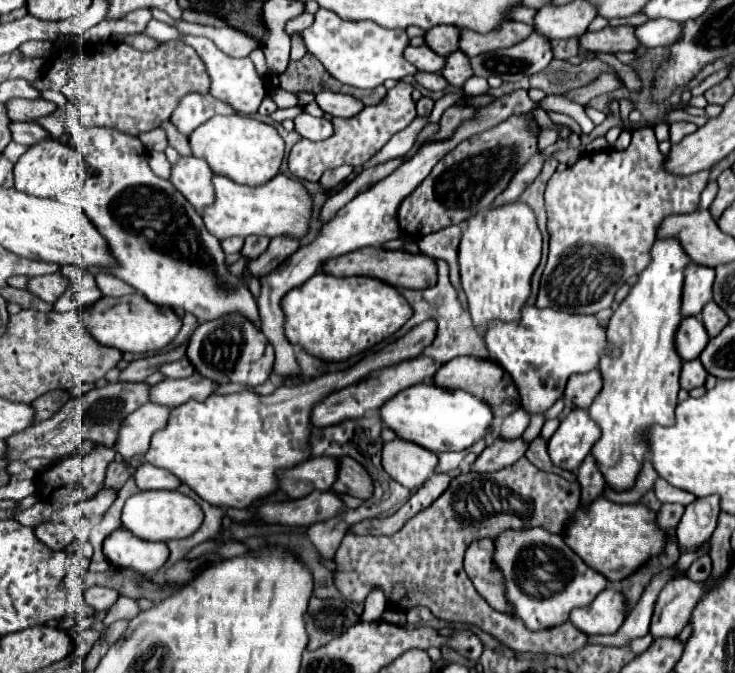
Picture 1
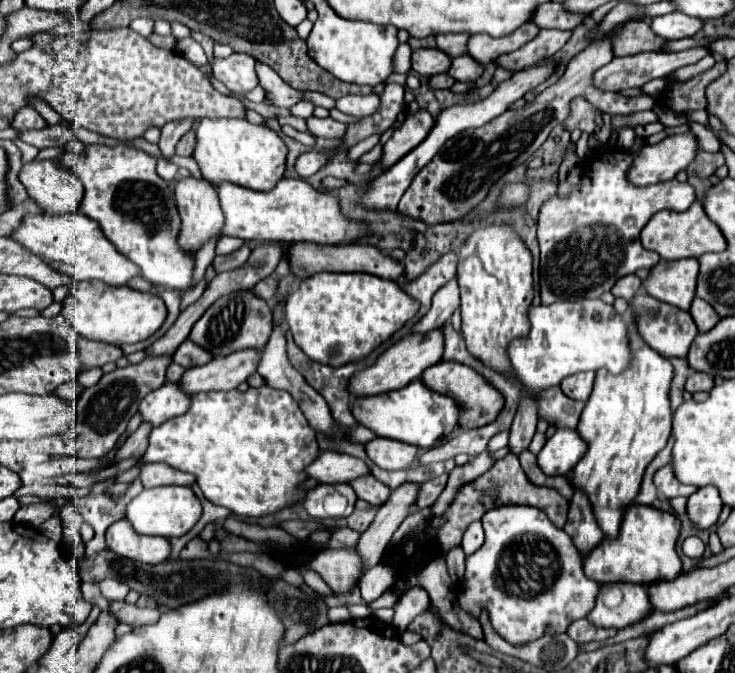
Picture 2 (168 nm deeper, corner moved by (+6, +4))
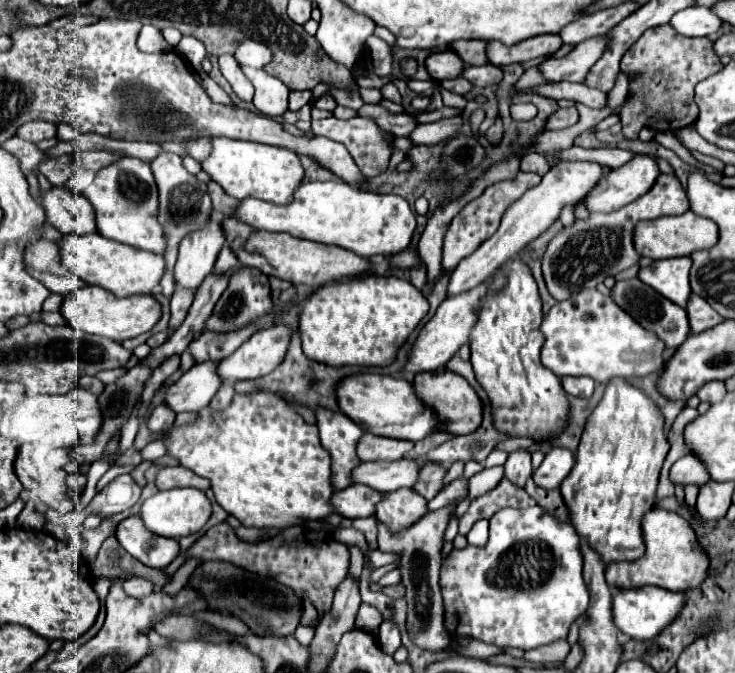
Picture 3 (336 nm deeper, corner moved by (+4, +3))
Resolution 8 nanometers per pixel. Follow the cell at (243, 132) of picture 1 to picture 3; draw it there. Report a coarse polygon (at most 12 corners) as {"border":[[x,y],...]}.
{"border":[[214,139],[202,169],[236,199],[288,205],[296,153]]}

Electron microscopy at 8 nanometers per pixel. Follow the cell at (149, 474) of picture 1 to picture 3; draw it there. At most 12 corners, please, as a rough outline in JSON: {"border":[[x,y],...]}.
{"border":[[164,467],[158,489],[196,487],[206,491],[210,481],[186,467]]}

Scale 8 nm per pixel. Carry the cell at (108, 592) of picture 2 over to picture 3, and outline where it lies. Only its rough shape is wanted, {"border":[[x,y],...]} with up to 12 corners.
{"border":[[128,577],[124,591],[130,597],[146,597],[154,583],[144,577]]}

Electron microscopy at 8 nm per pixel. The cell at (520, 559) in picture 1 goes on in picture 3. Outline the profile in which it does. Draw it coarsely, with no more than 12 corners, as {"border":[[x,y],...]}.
{"border":[[500,509],[440,569],[454,637],[524,651],[588,607],[580,537]]}

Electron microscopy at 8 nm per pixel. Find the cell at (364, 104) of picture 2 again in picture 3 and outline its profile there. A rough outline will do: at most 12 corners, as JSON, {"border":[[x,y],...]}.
{"border":[[364,105],[358,115],[372,117],[384,131],[408,137],[420,125],[412,113],[390,113]]}

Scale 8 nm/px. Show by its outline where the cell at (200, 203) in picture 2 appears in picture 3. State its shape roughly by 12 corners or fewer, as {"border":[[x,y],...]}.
{"border":[[222,219],[184,237],[176,285],[196,291],[212,273],[222,245]]}

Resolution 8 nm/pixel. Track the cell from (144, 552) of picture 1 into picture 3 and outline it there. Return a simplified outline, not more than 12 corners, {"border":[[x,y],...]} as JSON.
{"border":[[138,515],[118,523],[116,539],[134,559],[166,569],[176,539],[152,533]]}

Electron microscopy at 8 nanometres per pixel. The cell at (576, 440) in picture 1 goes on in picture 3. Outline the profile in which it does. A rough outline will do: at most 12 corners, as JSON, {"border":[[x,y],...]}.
{"border":[[552,447],[532,479],[546,491],[558,489],[574,465],[574,453]]}

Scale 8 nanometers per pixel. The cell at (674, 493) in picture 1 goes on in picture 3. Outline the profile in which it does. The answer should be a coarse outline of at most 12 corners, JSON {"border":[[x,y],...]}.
{"border":[[692,453],[672,465],[672,483],[704,485],[708,467]]}

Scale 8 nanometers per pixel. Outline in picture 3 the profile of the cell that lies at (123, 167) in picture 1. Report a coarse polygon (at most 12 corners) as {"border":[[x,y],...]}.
{"border":[[120,157],[84,195],[102,237],[164,253],[148,163]]}

